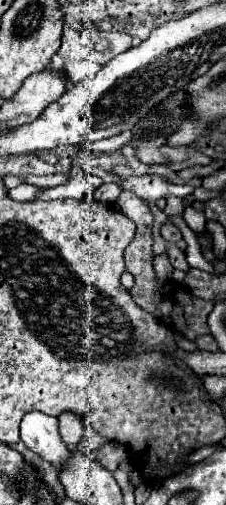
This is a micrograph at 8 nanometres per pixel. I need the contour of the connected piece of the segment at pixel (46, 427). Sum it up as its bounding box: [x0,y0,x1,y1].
[21,411,71,467]

